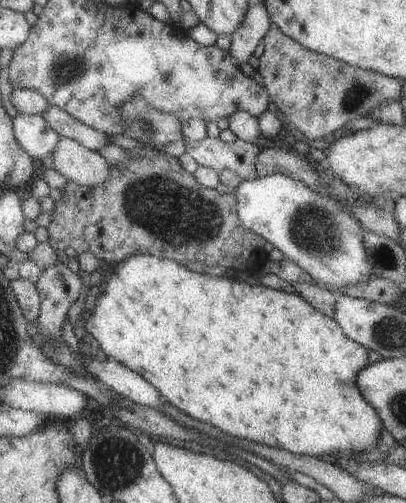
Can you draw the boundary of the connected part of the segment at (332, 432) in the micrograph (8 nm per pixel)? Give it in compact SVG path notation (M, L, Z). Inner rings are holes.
M131 255L120 263L111 266L112 271L103 275L100 281L100 297L96 299L91 313L84 319L86 331L99 344L107 358L113 359L125 365L130 371L143 377L154 389L157 389L163 399L173 406L186 413L188 417L196 419L200 423L206 423L216 427L220 433L248 439L254 443L264 443L268 447L280 447L291 455L308 455L312 457L326 457L332 453L362 453L376 446L380 435L380 418L374 408L362 399L362 395L356 389L356 373L368 365L368 353L366 348L358 345L355 341L348 339L338 323L331 317L320 313L298 294L282 293L275 289L268 289L263 285L244 285L238 281L232 281L228 277L208 277L201 273L192 273L184 269L179 263L164 258L157 258L151 255Z

